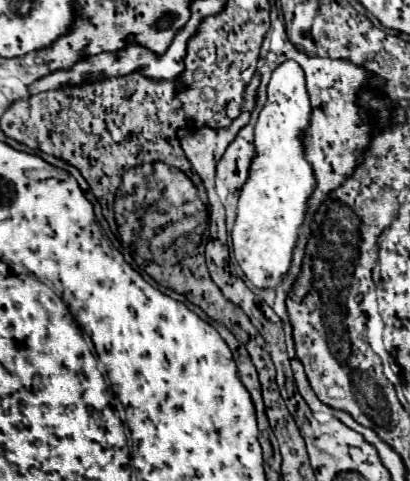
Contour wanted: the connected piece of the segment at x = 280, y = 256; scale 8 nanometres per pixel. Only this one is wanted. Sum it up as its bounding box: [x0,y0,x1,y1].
[233,61,315,287]

